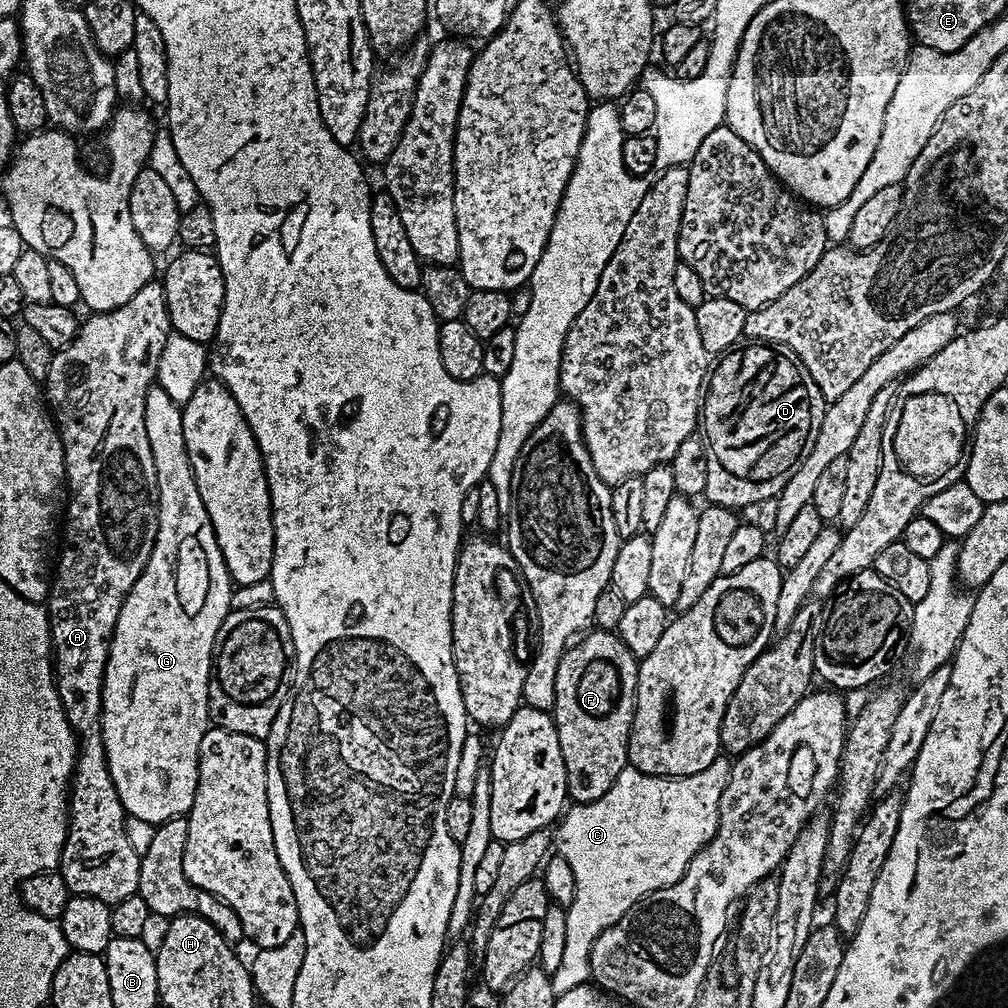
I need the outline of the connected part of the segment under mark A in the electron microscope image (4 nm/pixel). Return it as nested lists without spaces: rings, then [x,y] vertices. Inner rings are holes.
[[[160,282],[142,286],[142,290],[138,290],[130,302],[114,310],[92,312],[89,317],[89,320],[85,319],[81,323],[74,342],[53,355],[46,381],[46,403],[60,430],[60,440],[64,443],[66,488],[69,493],[72,491],[68,504],[66,500],[62,547],[54,564],[46,611],[48,627],[52,630],[56,689],[78,741],[76,768],[72,771],[70,781],[68,833],[58,870],[72,895],[98,898],[113,906],[139,893],[141,853],[128,837],[128,828],[124,825],[126,813],[118,798],[118,790],[114,790],[114,778],[110,778],[106,762],[100,729],[102,686],[110,642],[122,602],[148,565],[160,525],[154,454],[150,454],[150,438],[146,438],[144,399],[154,386],[158,358],[162,358],[162,346],[166,346],[166,338],[172,335],[173,330],[170,314],[166,310],[164,285]]]

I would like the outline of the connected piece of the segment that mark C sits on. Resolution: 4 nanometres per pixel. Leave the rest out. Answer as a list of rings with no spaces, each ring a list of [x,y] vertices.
[[[718,758],[698,774],[651,776],[629,766],[614,778],[614,786],[610,786],[602,798],[589,804],[573,803],[563,813],[554,832],[554,844],[559,855],[570,862],[570,870],[574,870],[576,893],[574,902],[566,909],[566,947],[562,966],[550,976],[553,997],[566,994],[566,990],[574,990],[579,984],[589,983],[592,974],[590,950],[596,936],[618,923],[644,896],[678,882],[694,854],[712,839],[718,826],[720,799],[722,790],[726,790],[729,767],[727,759]]]

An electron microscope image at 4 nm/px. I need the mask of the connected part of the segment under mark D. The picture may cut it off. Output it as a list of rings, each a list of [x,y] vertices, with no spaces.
[[[748,342],[723,353],[717,360],[720,361],[715,361],[702,396],[702,435],[708,459],[704,496],[708,504],[746,510],[751,504],[779,496],[798,466],[802,466],[818,438],[826,401],[802,358],[784,344]]]

